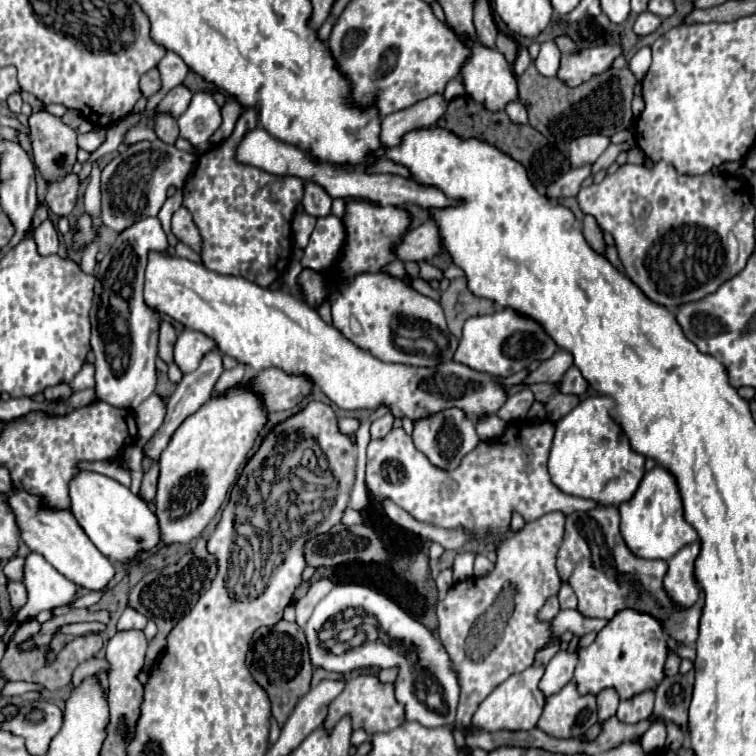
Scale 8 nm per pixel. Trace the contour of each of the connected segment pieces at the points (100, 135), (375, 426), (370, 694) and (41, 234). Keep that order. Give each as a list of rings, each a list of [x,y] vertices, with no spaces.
[[[104,129],[78,135],[78,147],[80,147],[80,149],[86,149],[88,153],[94,153],[104,141],[106,141],[106,131],[104,131]]]
[[[390,413],[382,415],[380,419],[376,419],[376,421],[372,423],[372,427],[370,427],[372,439],[382,439],[382,437],[386,437],[388,431],[392,429],[392,425],[394,425],[394,417],[392,417]]]
[[[358,675],[358,677],[350,677],[346,681],[344,691],[332,701],[332,707],[324,721],[326,729],[332,729],[334,723],[344,715],[352,717],[354,729],[364,729],[368,735],[386,733],[386,731],[392,731],[394,727],[398,727],[400,723],[404,723],[404,707],[400,707],[400,703],[394,697],[394,685],[392,683],[384,685],[374,675]]]
[[[44,221],[34,233],[34,241],[38,245],[40,255],[54,255],[58,251],[58,233],[56,233],[54,223]]]

